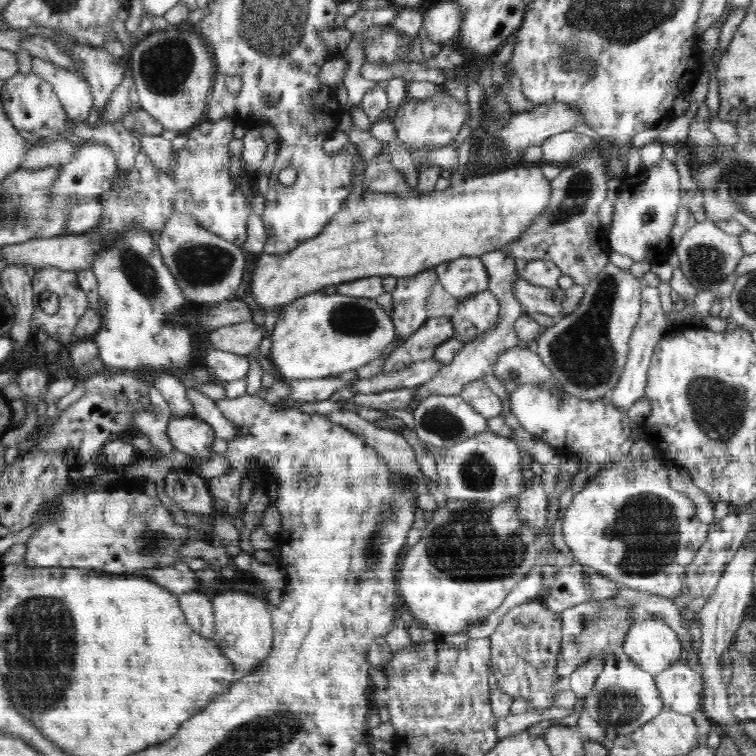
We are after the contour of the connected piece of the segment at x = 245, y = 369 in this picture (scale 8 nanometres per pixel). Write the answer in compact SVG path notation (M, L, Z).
M207 350L205 367L216 377L225 380L227 383L233 380L246 378L250 372L248 356L240 356L223 350Z

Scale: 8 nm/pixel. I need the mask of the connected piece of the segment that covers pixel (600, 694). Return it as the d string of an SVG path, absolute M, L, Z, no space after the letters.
M626 653L621 654L608 654L604 658L604 668L596 678L596 684L592 688L593 692L587 695L584 708L588 710L588 714L598 722L605 730L614 730L618 735L624 735L635 730L640 726L644 726L657 714L660 714L663 708L663 701L661 700L658 687L656 686L655 677L648 671L642 670L635 662L630 660Z

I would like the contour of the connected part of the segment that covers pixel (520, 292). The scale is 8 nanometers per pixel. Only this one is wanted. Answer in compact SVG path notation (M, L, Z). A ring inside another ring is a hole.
M519 277L512 286L514 296L518 299L526 314L540 312L551 316L555 320L562 317L564 310L564 289L536 286Z

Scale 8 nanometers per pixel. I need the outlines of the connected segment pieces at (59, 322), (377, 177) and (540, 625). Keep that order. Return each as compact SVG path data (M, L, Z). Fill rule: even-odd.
M40 268L40 270L36 270L33 275L32 286L34 297L32 322L34 323L34 326L36 326L40 332L46 332L50 338L56 338L60 343L61 348L75 345L76 342L81 340L76 337L76 333L74 333L76 324L78 324L78 321L89 307L88 297L86 297L86 294L78 284L78 276L76 275L76 272L64 272L57 268ZM46 290L54 292L59 298L59 310L53 315L44 313L39 305L40 294L46 292Z
M388 154L376 155L364 170L364 187L379 194L407 194L406 177L396 169Z
M542 597L526 601L508 610L489 639L491 672L497 680L497 688L512 699L523 698L534 710L556 706L553 697L560 691L556 684L562 677L556 673L562 642L560 615L550 612L542 603Z

